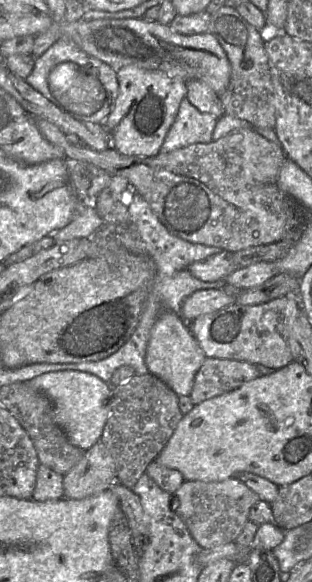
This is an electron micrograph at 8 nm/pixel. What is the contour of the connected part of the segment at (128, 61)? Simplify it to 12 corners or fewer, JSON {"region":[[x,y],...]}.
{"region":[[157,20],[63,24],[61,35],[116,72],[127,65],[207,84],[230,61],[209,32]]}

